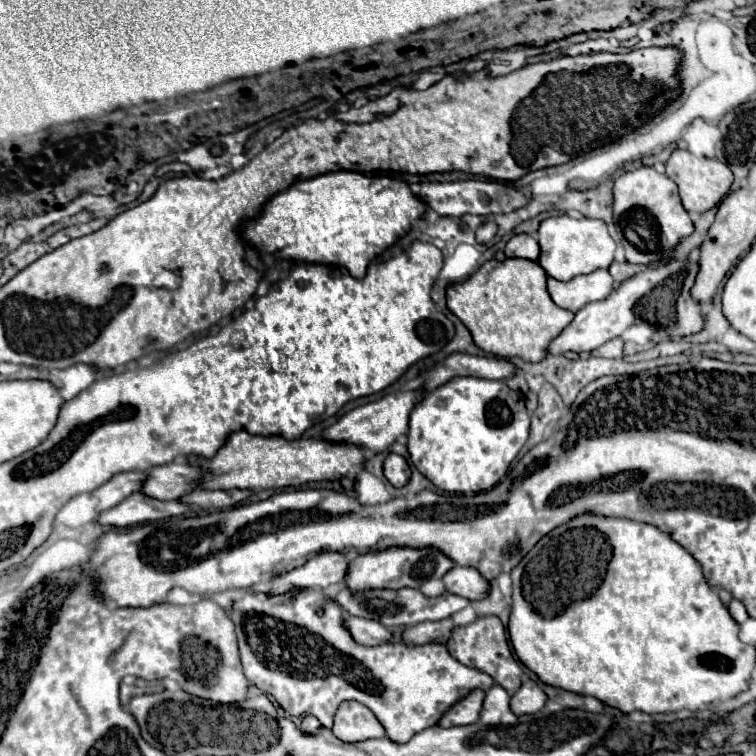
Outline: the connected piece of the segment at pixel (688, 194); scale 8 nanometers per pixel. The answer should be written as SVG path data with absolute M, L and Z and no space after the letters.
M674 150L666 162L666 176L670 176L680 190L682 204L688 212L706 212L720 204L720 200L728 194L734 176L726 164L714 158L698 158L688 150Z

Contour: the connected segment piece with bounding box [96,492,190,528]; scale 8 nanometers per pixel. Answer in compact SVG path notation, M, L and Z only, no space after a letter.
M134 492L126 500L122 500L120 504L116 504L114 508L100 512L96 522L102 524L102 526L126 528L126 526L132 526L132 524L156 522L156 520L182 516L182 514L190 514L188 504L150 500L148 496L142 496L142 492Z

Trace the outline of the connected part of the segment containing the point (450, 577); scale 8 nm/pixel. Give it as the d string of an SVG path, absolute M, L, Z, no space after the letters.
M452 566L444 574L444 586L446 592L468 598L468 600L480 600L488 594L488 582L474 572L474 568L462 568L462 566Z

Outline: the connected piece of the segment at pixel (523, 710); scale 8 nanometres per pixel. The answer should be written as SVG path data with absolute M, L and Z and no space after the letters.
M526 680L520 686L520 690L510 698L510 708L516 716L534 714L534 712L542 710L544 704L546 704L546 694L532 680Z

